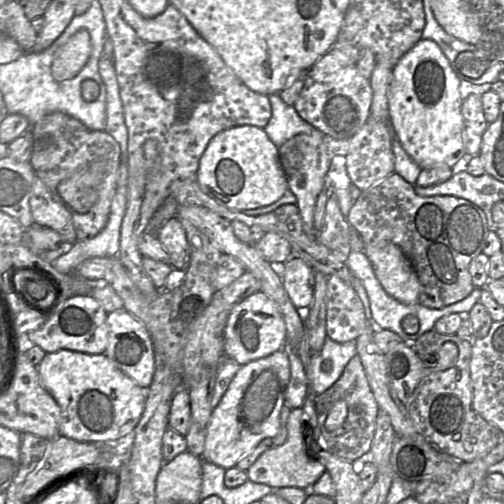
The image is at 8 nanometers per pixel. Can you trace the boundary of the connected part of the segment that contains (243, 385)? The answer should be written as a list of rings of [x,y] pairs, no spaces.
[[[283,349],[242,365],[219,404],[212,410],[202,462],[213,463],[225,470],[236,467],[240,459],[261,441],[275,437],[279,432],[280,412],[289,379],[290,363]]]

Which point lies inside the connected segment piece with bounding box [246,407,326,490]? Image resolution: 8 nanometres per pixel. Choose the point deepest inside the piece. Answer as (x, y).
(293, 463)

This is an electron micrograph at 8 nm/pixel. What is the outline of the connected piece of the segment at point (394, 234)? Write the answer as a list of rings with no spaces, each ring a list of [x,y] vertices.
[[[393,172],[362,191],[347,219],[366,246],[393,243],[402,250],[417,274],[421,305],[442,308],[466,298],[475,288],[469,266],[482,253],[489,227],[484,211],[474,203],[452,195],[420,196],[414,185]]]

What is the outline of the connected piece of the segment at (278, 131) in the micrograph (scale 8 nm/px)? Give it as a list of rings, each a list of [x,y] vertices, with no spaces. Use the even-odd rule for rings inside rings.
[[[279,93],[267,96],[272,107],[272,116],[264,130],[278,148],[298,134],[311,134],[319,131],[302,119],[293,105],[286,104]]]

